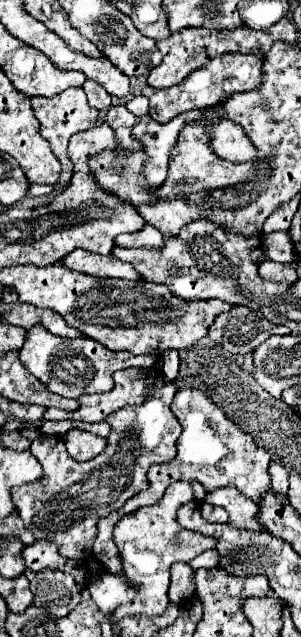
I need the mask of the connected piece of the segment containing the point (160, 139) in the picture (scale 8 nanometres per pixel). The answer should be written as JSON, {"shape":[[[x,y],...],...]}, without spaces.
{"shape":[[[220,108],[186,112],[186,114],[176,116],[176,120],[170,120],[168,124],[158,124],[150,116],[136,118],[136,124],[132,126],[132,136],[140,142],[140,146],[146,152],[146,162],[142,166],[142,174],[146,178],[146,188],[158,188],[166,180],[168,152],[170,152],[176,136],[180,134],[180,128],[184,128],[184,122],[216,118],[216,116],[222,116]]]}

